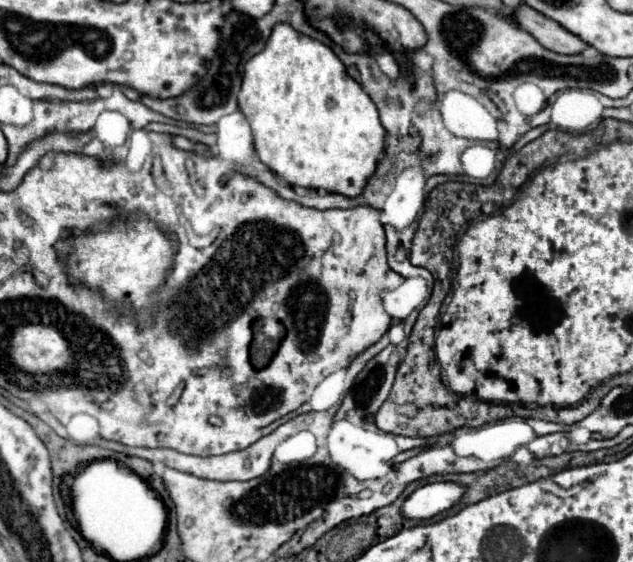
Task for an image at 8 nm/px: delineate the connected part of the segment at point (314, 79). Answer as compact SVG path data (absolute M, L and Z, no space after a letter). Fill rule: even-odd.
M278 23L272 29L264 51L246 63L238 105L252 127L254 147L260 161L290 185L358 197L374 175L380 155L386 149L386 131L380 125L376 105L346 73L342 61L332 53L332 49L300 35L286 23Z

